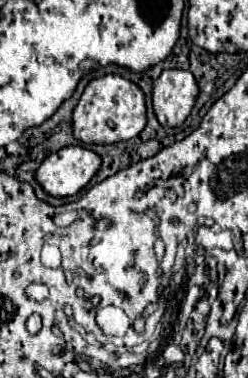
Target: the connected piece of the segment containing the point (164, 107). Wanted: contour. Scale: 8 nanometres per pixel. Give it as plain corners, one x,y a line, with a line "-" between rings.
165,69
153,85
153,111
163,127
179,127
191,113
199,87
183,69

